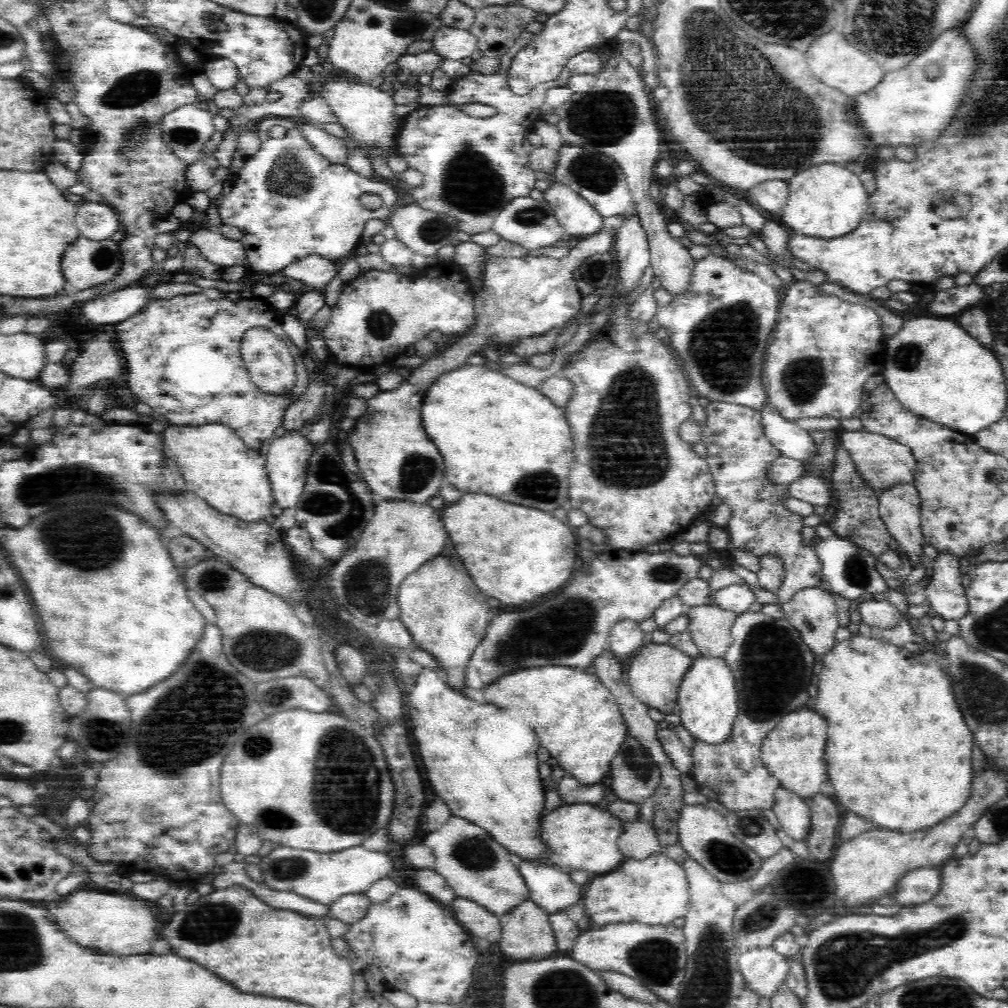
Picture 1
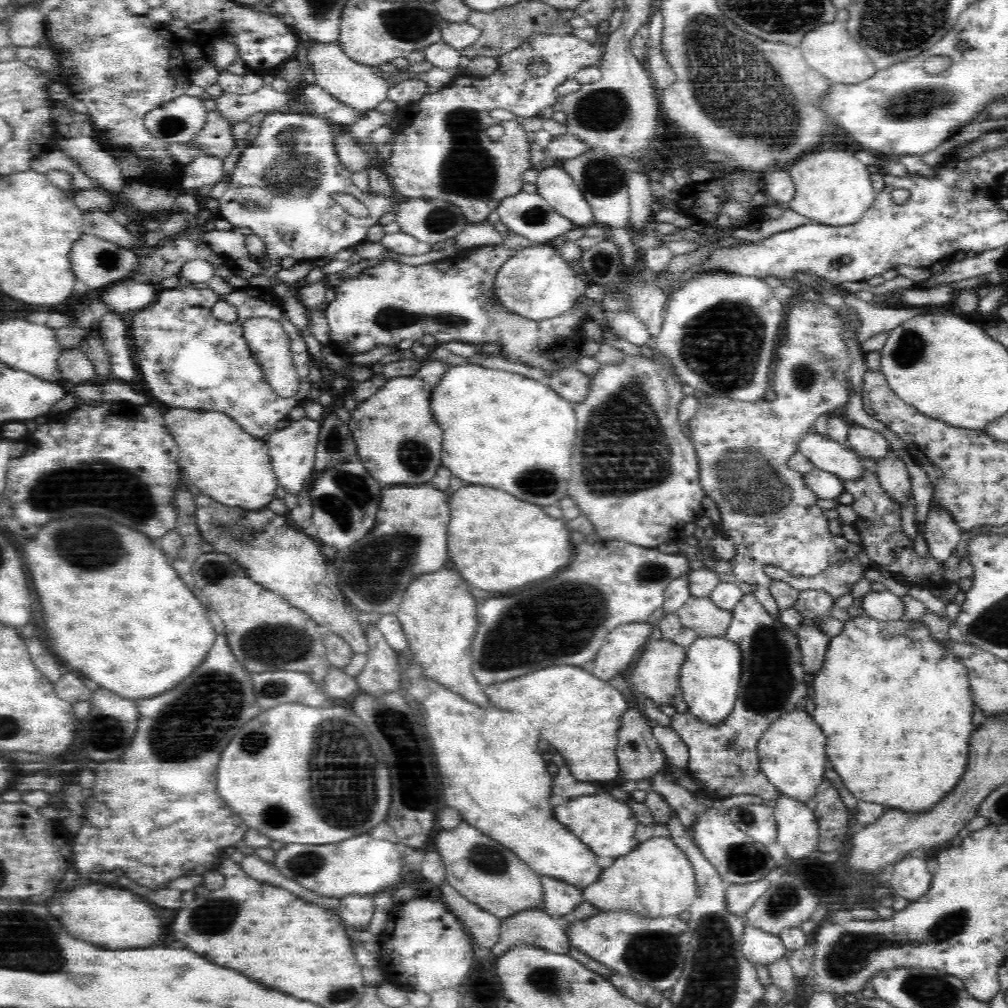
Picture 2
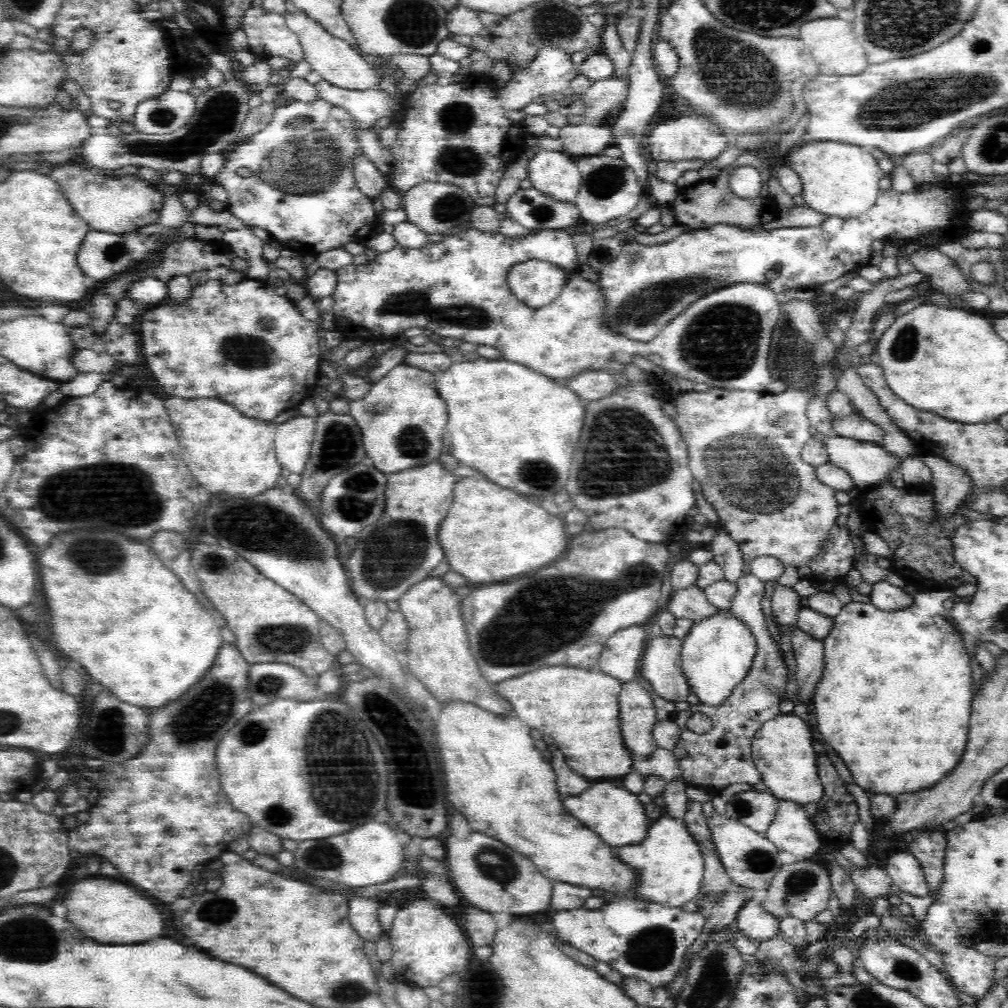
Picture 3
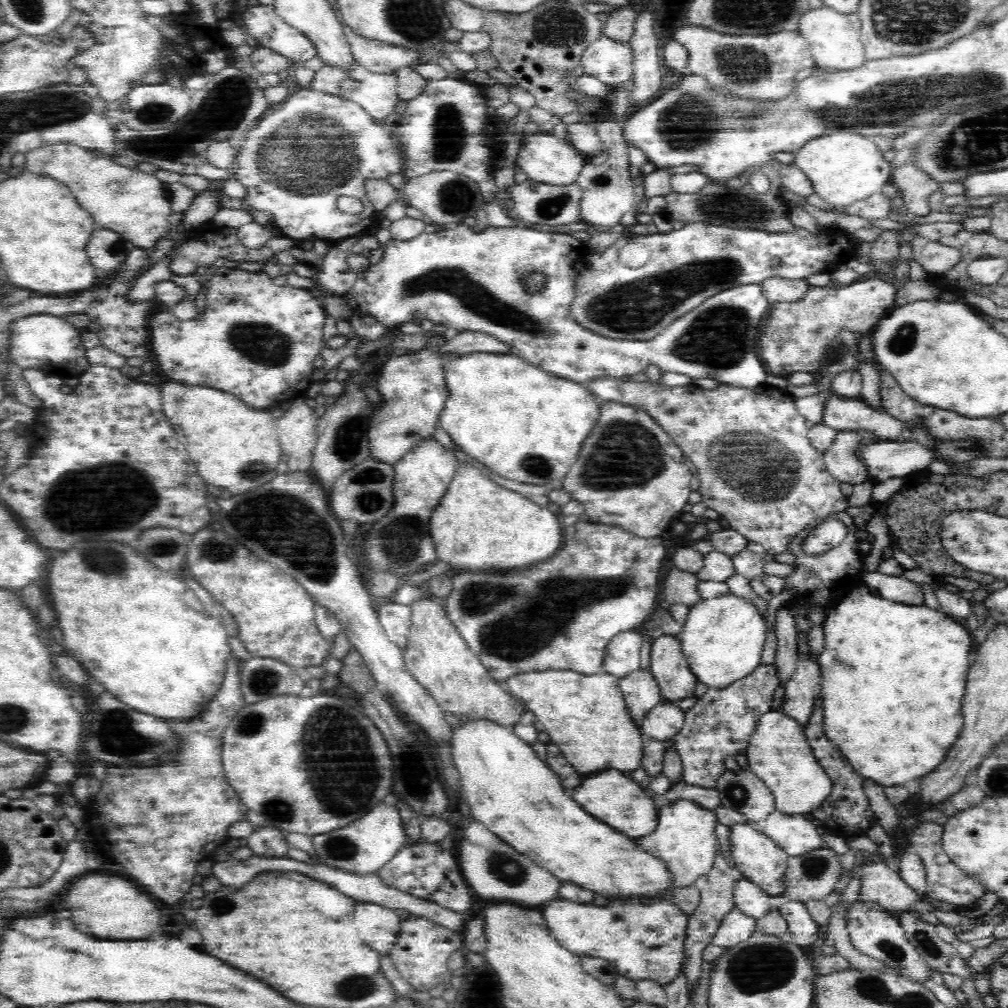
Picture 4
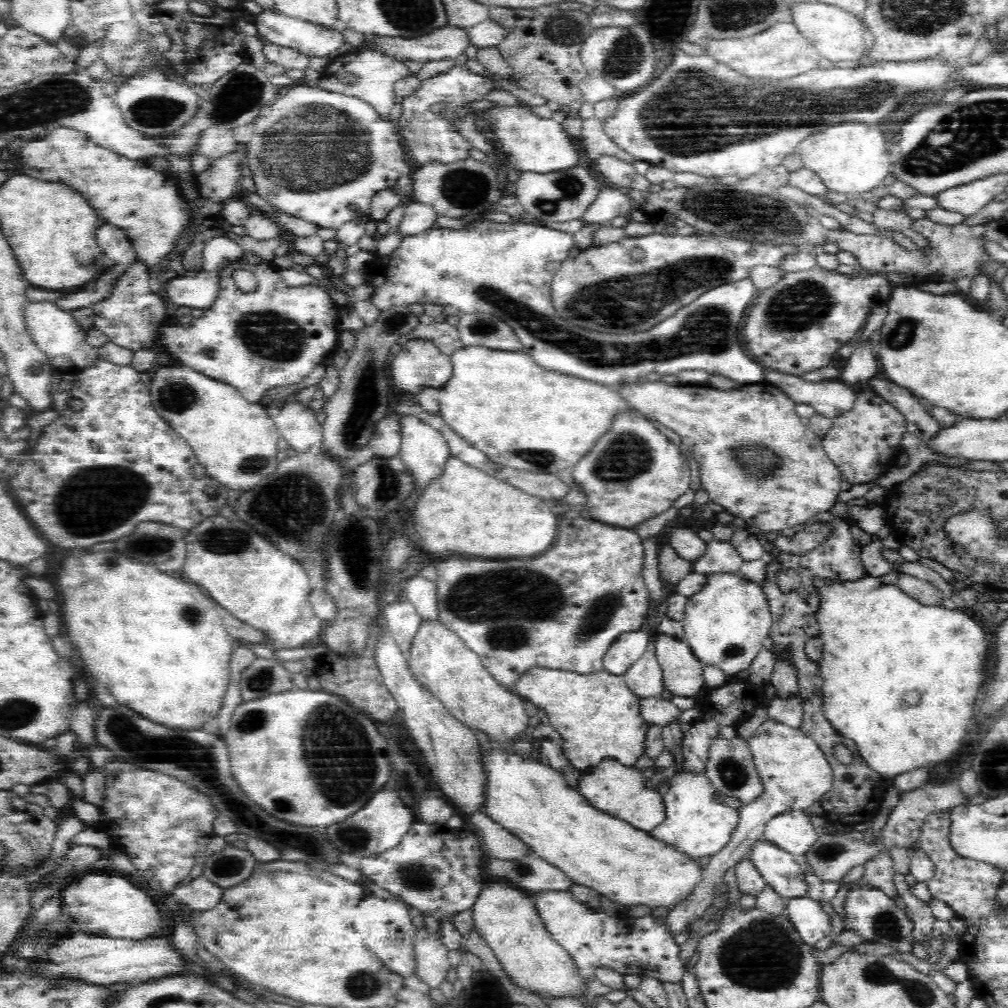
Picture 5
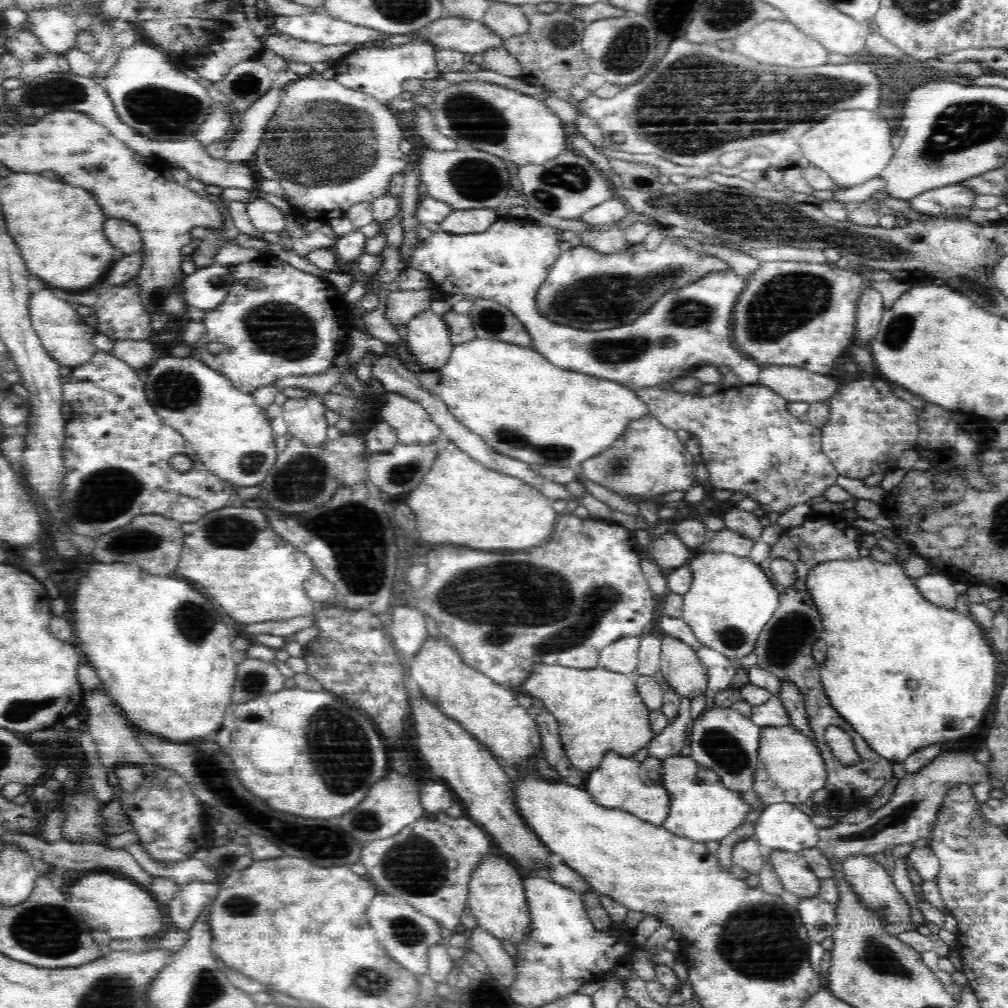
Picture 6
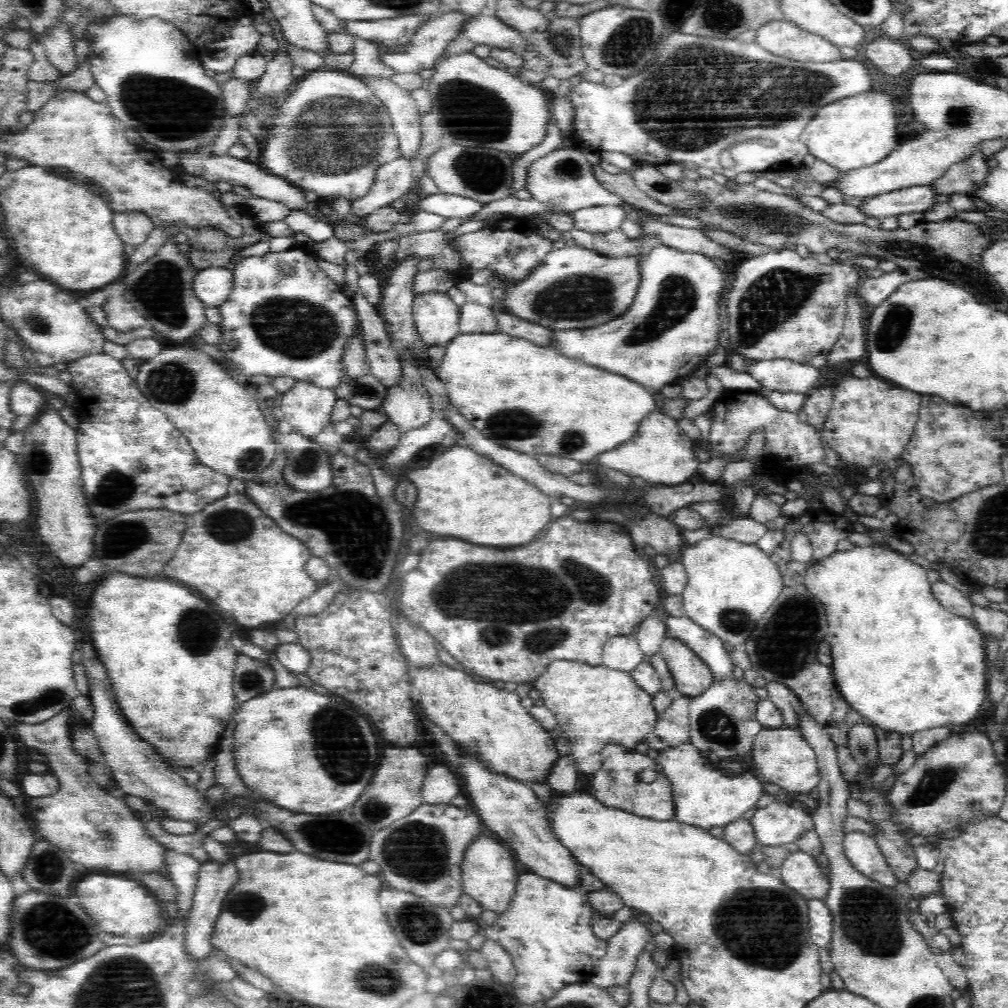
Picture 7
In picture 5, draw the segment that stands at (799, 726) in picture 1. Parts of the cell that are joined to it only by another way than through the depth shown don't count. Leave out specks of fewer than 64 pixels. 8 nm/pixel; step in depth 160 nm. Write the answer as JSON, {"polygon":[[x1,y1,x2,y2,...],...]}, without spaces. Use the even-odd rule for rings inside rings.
{"polygon":[[766,719,747,744,758,771,758,778,762,781,763,792,751,804,740,808,739,822,728,844,708,862,704,879,696,886,692,896,667,914,667,924,673,936,686,931,694,920,708,910,720,885,724,883,726,871,738,865,749,855,757,840,763,839,766,824,772,817,796,809,805,811,832,789,833,776,825,753,811,736,803,733,799,728]]}

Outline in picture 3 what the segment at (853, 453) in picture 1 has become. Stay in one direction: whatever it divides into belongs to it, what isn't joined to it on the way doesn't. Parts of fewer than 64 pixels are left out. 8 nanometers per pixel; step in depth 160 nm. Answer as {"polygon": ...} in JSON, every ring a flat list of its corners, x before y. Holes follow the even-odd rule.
{"polygon":[[858,412,848,413,842,418,832,419,831,422,837,435,858,441,869,441,876,445,882,443,883,430]]}

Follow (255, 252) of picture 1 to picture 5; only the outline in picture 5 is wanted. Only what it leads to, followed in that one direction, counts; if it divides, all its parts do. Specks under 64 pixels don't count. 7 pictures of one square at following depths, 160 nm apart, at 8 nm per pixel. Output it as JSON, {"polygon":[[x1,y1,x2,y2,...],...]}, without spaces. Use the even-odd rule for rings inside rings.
{"polygon":[[310,85,291,88,278,95,267,116,255,120,253,136,246,145,244,160,252,170,258,196,272,207,319,228,338,229,362,214,370,215,373,196,378,191,392,189,400,176,413,171,412,165,399,157,398,124,388,116,378,115,371,104,354,96],[349,204,356,204,357,211,349,209]]}

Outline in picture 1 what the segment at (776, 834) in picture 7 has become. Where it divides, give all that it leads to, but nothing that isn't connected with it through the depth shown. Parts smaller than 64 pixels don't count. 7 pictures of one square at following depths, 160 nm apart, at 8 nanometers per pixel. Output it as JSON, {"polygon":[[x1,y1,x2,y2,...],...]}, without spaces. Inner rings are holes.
{"polygon":[[782,787,778,788,771,808,776,815,781,831,794,840,806,840,813,830,811,811,805,800]]}

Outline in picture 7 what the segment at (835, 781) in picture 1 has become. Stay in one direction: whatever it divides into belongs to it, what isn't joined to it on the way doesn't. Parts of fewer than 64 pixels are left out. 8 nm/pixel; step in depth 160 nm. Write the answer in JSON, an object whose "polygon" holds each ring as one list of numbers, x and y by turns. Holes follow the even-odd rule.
{"polygon":[[855,546,851,550,836,551,830,555,813,562,803,575,806,589,810,590,810,595,825,608,827,614,828,632,824,637,831,648,831,667,833,668,834,680,837,681,837,688,844,696,844,699,852,705,859,716,866,716,870,724,878,725,880,731,888,735,890,732,897,732,901,736,912,736,914,732,920,732,926,728,942,728,942,726,954,726,961,729,968,725,978,714,980,706,986,700,986,691,989,679,989,666,986,662,986,643,983,634,980,633,977,625,968,617,956,616,947,608,944,608,938,599,934,597,933,586,926,578,924,566,918,566,918,561,914,558,908,560,904,554,884,550,880,546]]}

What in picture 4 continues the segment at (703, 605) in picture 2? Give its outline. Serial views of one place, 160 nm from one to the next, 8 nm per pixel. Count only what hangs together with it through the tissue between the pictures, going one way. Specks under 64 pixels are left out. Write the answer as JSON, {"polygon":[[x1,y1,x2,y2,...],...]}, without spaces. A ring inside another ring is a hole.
{"polygon":[[674,568,664,582,664,598,662,606,674,606,674,604,686,604,690,607,696,601,702,600,698,591,699,578,692,572]]}

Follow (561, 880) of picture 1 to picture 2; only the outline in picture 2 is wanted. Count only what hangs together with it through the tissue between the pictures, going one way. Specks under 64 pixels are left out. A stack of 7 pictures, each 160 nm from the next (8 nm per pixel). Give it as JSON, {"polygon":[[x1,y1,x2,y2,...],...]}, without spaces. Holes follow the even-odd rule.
{"polygon":[[541,875,541,885,545,891,542,908,551,915,565,915,580,906,583,889,560,879]]}

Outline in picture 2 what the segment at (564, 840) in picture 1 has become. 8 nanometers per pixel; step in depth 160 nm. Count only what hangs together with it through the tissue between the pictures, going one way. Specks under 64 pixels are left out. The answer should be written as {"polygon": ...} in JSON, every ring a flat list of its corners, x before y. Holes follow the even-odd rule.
{"polygon":[[606,792,574,798,562,806,556,806,554,812,558,812,556,820,560,821,566,828,572,829,598,857,610,857,616,860,616,858,625,856,639,846,635,839,635,828,639,822,636,822,632,810,624,802,614,800]]}

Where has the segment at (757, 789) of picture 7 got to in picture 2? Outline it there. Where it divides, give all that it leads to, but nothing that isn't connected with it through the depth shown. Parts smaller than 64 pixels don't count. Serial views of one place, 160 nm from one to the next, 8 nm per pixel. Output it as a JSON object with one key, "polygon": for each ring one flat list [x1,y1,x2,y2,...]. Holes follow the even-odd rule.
{"polygon":[[652,836,650,840,639,844,632,852,616,858,611,866,605,868,596,883,586,885,582,889,583,900,593,904,601,912,610,912,614,909,634,909,640,915,670,916,673,914,677,916,681,912,689,910,689,906,696,898,697,879,691,858,672,837]]}

